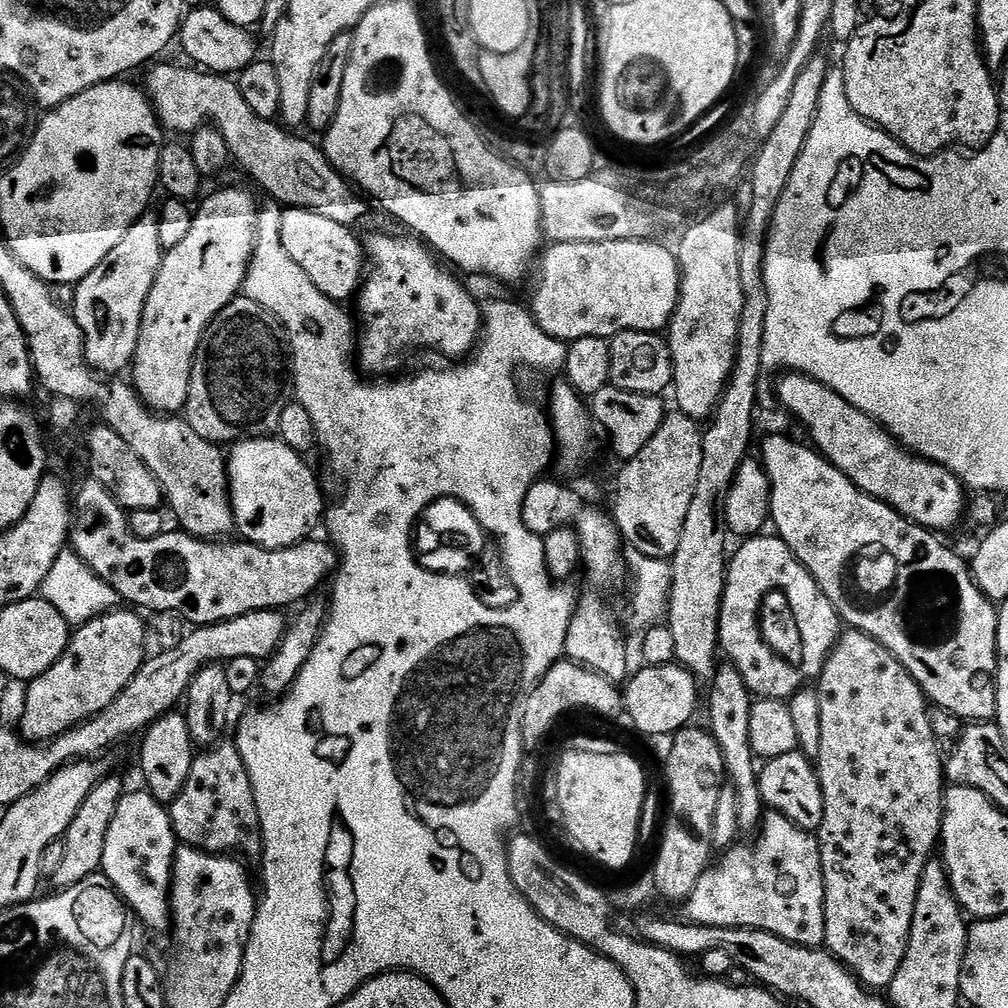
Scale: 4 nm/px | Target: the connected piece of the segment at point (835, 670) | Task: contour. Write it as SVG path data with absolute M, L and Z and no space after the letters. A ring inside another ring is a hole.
M844 630L839 641L826 663L816 688L818 702L822 706L822 750L816 764L816 773L820 775L824 813L822 826L818 829L820 841L820 857L822 858L822 874L824 875L824 917L826 918L826 934L823 947L831 952L865 988L869 990L886 990L894 982L894 974L898 974L898 966L902 966L902 958L908 949L910 938L910 922L914 918L914 902L918 898L918 886L922 878L922 870L928 860L933 859L940 839L940 827L944 821L944 793L946 791L946 760L942 755L940 744L934 738L934 730L930 726L929 701L916 679L900 665L898 658L886 650L872 636L855 630Z

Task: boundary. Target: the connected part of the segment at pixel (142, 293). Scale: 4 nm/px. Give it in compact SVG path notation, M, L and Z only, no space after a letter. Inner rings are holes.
M145 214L126 230L126 238L122 238L122 242L118 242L118 246L114 246L114 250L110 250L110 254L106 254L106 258L75 285L70 311L82 330L84 359L93 372L112 378L115 372L127 373L131 369L138 350L146 298L150 298L165 251L159 219Z

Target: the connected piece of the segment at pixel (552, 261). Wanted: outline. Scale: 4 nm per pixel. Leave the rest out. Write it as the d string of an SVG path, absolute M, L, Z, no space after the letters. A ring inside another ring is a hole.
M655 239L651 240L619 240L618 242L559 242L551 245L552 249L548 253L543 253L542 259L538 264L538 272L540 268L540 289L536 292L536 297L530 303L530 311L533 318L538 322L538 326L542 326L542 330L546 330L546 334L550 334L554 338L571 342L578 338L586 338L587 336L603 336L611 338L617 336L620 332L626 330L642 330L643 332L663 333L668 325L672 323L672 315L676 312L678 306L678 298L680 297L680 261L677 260L675 251L670 247L663 248L662 245L656 244Z

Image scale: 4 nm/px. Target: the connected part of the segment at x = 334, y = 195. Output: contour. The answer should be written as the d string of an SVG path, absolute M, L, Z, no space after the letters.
M153 63L147 69L149 72L146 95L152 101L156 115L160 117L161 125L169 133L191 134L197 132L199 128L213 124L222 134L222 138L226 138L229 157L235 163L237 160L260 183L261 190L268 195L268 198L284 208L314 210L314 214L322 214L322 218L331 218L333 222L342 222L349 226L356 226L356 223L367 214L368 208L359 200L361 197L354 191L353 185L336 171L336 167L324 157L323 151L317 145L315 148L310 141L296 136L300 134L281 126L276 120L258 118L258 114L254 114L254 110L250 110L246 98L242 98L239 83L235 79L224 74L205 74L192 66L179 68L176 64L160 63Z

